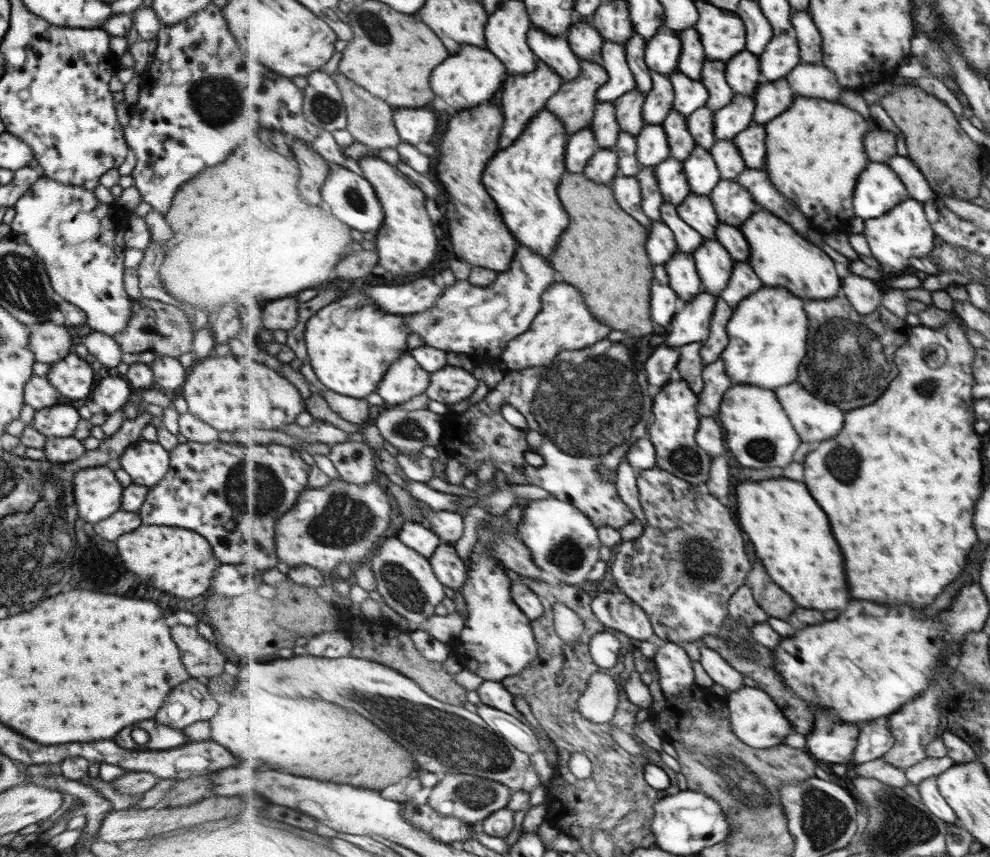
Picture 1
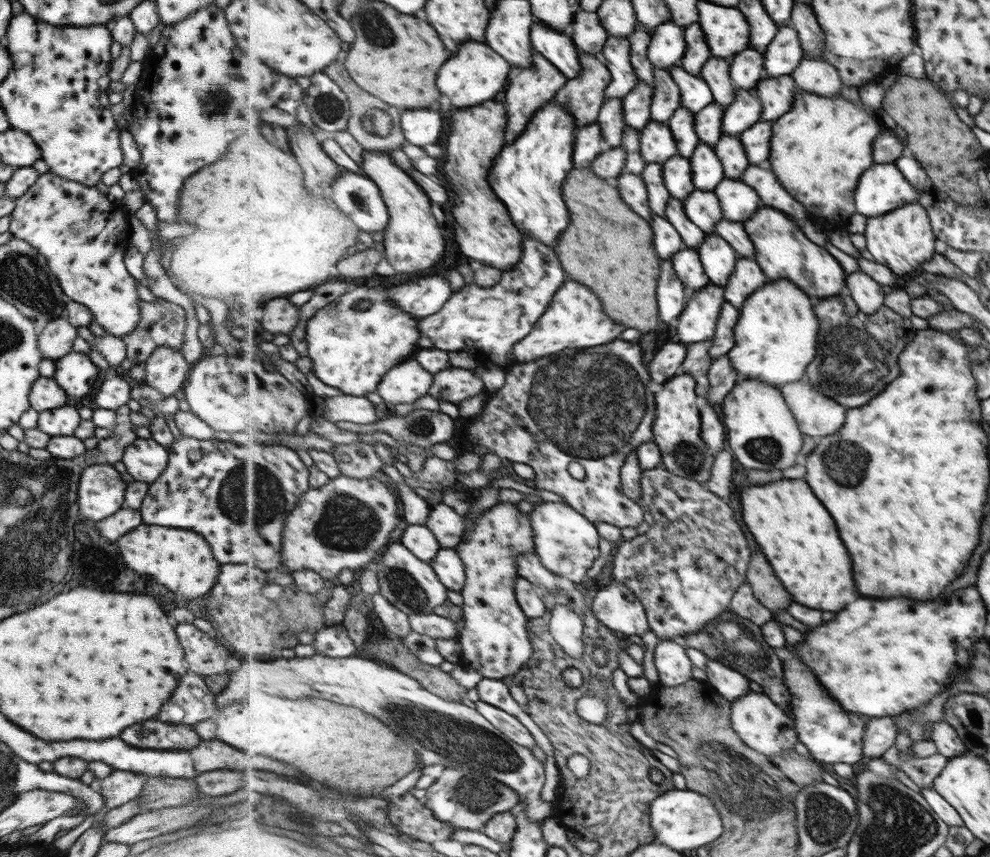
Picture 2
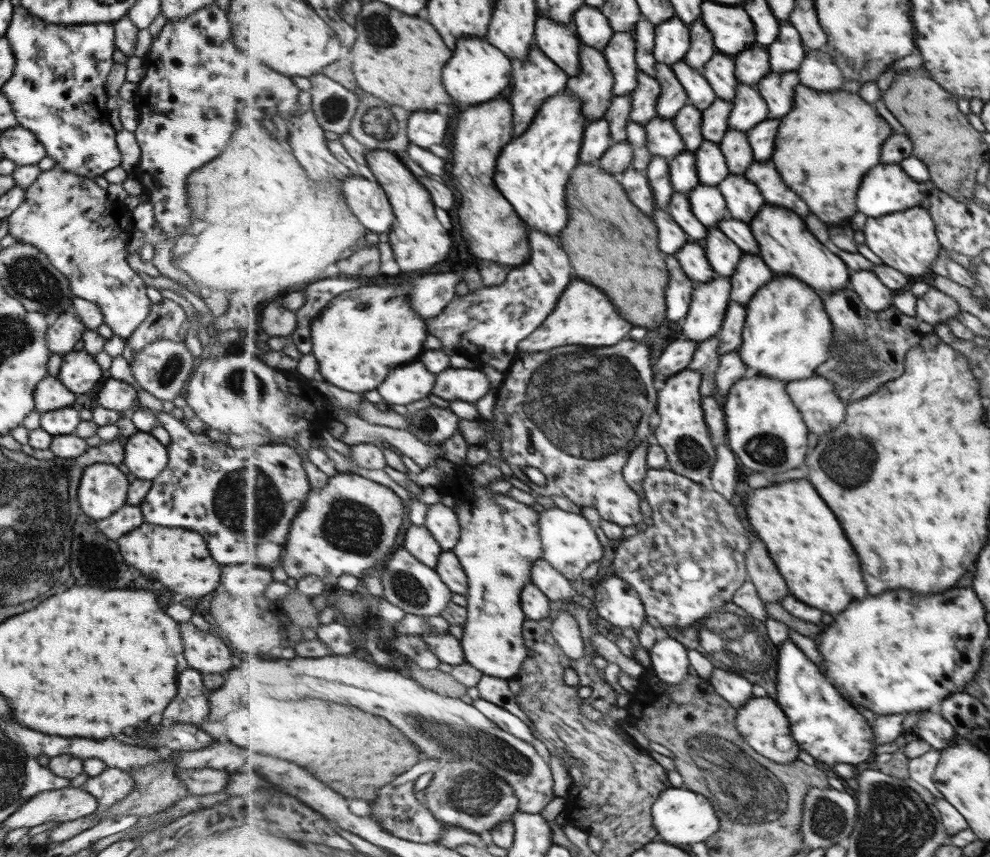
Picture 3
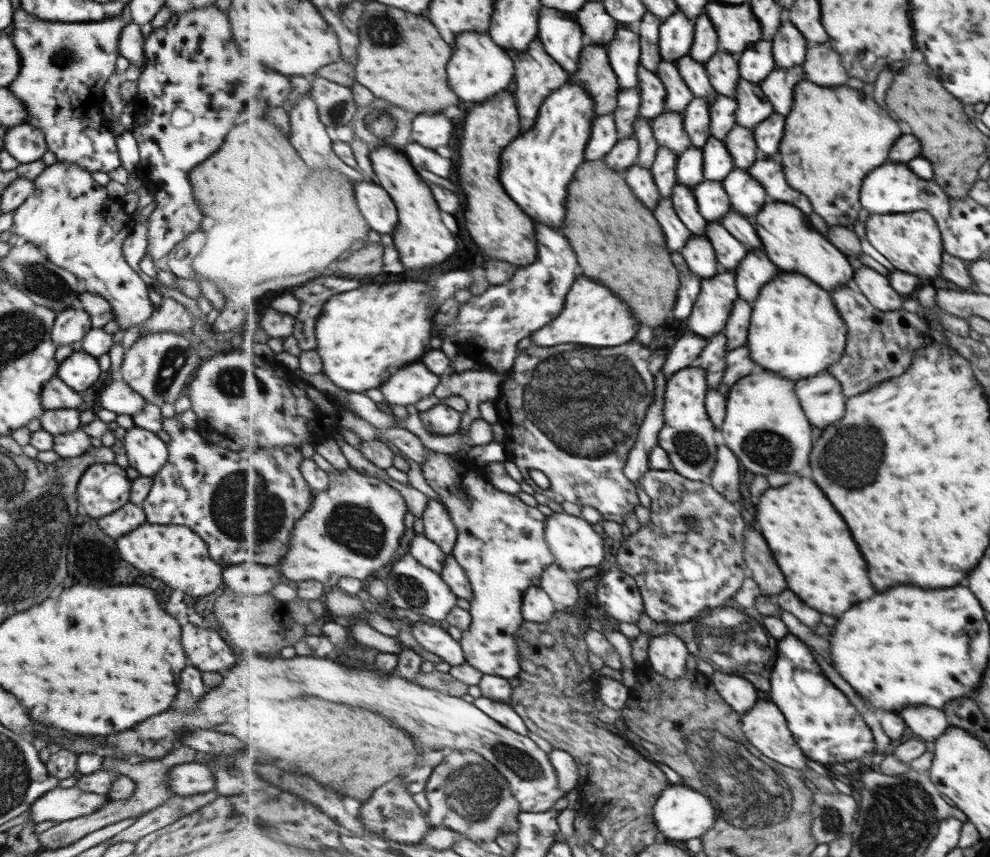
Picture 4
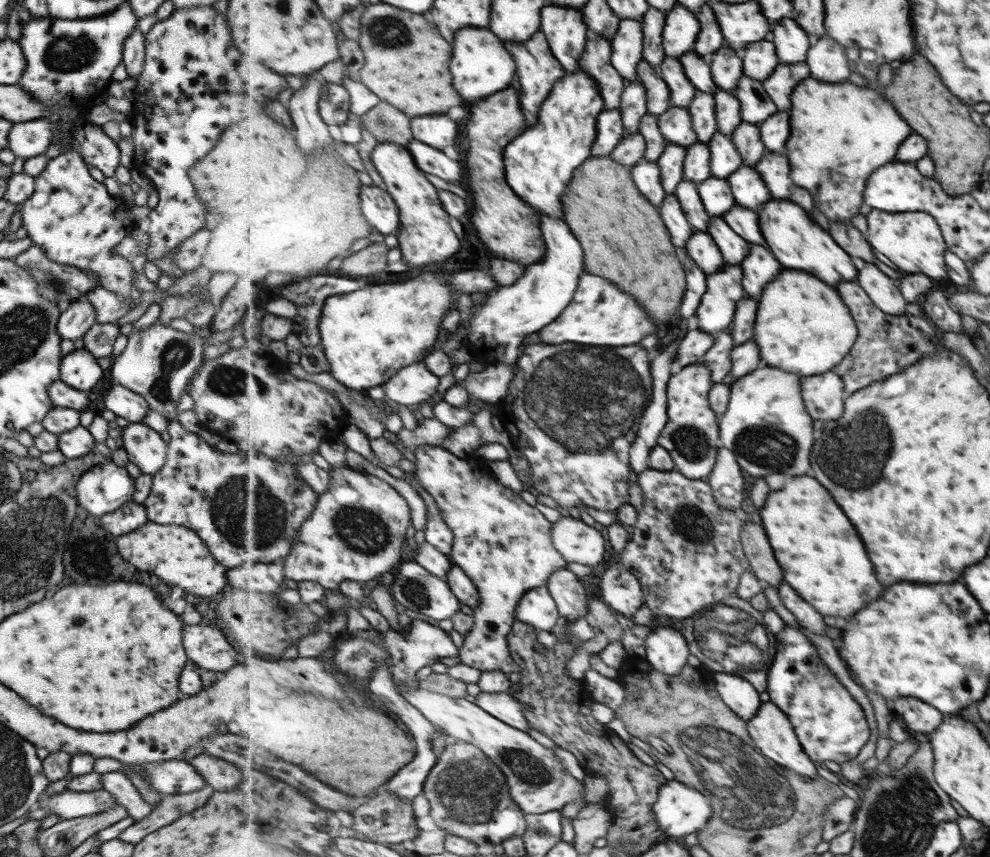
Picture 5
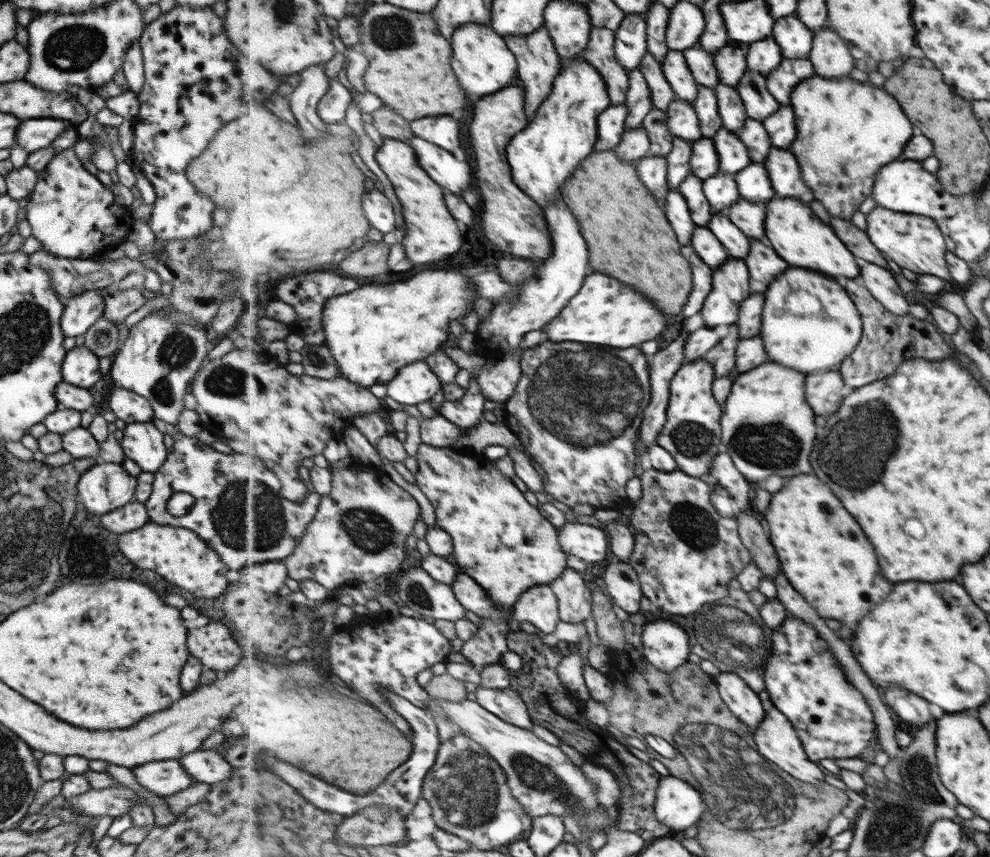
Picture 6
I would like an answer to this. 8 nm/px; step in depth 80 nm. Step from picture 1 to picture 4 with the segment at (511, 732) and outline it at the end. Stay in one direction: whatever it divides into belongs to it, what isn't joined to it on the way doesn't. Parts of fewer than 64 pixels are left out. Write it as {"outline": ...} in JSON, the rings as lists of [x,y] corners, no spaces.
{"outline":[[[481,696],[475,699],[473,704],[483,709],[501,724],[504,724],[503,726],[511,728],[513,732],[519,732],[523,736],[533,736],[537,740],[537,735],[531,734],[532,731],[526,726],[524,718],[515,710],[511,703],[505,704],[505,702],[497,702],[497,700]]]}

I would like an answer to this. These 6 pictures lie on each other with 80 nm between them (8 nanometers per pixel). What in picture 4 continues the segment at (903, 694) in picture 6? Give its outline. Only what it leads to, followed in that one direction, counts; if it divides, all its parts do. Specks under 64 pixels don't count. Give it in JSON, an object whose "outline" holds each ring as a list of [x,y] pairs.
{"outline":[[[915,704],[915,706],[905,706],[899,714],[905,719],[911,732],[925,742],[935,744],[935,738],[945,734],[945,730],[949,728],[945,713],[941,709]]]}

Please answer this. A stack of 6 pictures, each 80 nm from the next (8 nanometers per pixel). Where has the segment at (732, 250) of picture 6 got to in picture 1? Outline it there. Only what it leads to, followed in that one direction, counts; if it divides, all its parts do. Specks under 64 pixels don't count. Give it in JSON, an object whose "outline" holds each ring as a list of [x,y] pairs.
{"outline":[[[717,238],[705,239],[703,246],[693,254],[704,292],[715,296],[720,296],[729,284],[736,263],[721,243]]]}

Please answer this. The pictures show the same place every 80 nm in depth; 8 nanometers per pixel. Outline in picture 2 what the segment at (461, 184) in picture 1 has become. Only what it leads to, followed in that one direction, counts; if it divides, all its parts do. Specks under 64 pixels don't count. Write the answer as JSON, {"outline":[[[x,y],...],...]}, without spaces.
{"outline":[[[495,100],[455,112],[447,144],[447,162],[443,165],[449,184],[455,186],[455,190],[451,190],[455,194],[452,213],[457,216],[457,240],[461,250],[471,261],[483,262],[503,272],[511,272],[521,263],[525,237],[513,224],[507,205],[499,200],[489,184],[490,171],[506,145],[508,124],[508,108]]]}

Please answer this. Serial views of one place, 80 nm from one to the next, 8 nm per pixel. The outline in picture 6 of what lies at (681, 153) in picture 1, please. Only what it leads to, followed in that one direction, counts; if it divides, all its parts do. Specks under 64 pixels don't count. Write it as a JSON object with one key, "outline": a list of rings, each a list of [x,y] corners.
{"outline":[[[699,85],[699,94],[693,106],[699,115],[703,136],[713,139],[719,129],[724,127],[716,89]]]}

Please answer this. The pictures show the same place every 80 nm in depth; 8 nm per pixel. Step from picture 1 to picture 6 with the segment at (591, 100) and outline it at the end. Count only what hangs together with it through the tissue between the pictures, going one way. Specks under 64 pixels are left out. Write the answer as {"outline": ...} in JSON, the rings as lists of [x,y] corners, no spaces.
{"outline":[[[597,27],[583,56],[591,61],[604,76],[608,84],[612,104],[625,105],[631,83],[631,73],[616,55],[616,32],[613,29]]]}

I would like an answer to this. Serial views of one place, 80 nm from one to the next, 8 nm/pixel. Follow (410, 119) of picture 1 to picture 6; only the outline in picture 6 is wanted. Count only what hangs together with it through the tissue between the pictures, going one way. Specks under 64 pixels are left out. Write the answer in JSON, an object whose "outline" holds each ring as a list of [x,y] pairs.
{"outline":[[[429,116],[413,122],[413,132],[441,148],[455,150],[461,146],[461,126],[451,116]]]}

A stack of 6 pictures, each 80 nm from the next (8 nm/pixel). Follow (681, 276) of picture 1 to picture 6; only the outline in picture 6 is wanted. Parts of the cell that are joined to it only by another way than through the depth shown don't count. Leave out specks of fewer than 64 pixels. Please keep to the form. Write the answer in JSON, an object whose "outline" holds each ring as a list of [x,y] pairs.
{"outline":[[[697,226],[694,230],[694,237],[691,246],[697,250],[701,260],[705,261],[713,270],[719,268],[730,259],[730,254],[722,246],[722,242],[716,234],[707,227]]]}

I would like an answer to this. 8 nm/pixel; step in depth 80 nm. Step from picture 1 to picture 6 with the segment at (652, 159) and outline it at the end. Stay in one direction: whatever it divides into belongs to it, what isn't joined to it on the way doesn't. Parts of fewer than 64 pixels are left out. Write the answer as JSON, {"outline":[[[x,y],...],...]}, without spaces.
{"outline":[[[675,98],[666,113],[669,128],[675,137],[692,143],[704,137],[699,115],[688,100]]]}

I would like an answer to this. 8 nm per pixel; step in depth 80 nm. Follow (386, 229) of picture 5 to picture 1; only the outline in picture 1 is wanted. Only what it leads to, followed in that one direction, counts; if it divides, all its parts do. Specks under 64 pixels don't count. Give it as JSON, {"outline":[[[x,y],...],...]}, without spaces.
{"outline":[[[331,163],[331,170],[327,183],[321,189],[324,204],[329,208],[330,212],[341,220],[343,224],[347,224],[355,233],[371,232],[371,230],[379,230],[385,221],[384,208],[381,205],[380,198],[377,197],[376,189],[373,188],[368,178],[361,173],[353,172],[344,166]]]}

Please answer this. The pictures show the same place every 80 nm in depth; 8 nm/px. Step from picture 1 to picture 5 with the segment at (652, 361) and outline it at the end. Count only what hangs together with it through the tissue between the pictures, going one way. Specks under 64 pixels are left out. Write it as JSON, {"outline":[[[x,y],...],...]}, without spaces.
{"outline":[[[699,329],[686,332],[680,341],[678,355],[673,368],[671,368],[672,374],[677,374],[681,372],[682,368],[703,360],[703,356],[713,348],[715,341],[716,339],[711,336],[711,333]]]}

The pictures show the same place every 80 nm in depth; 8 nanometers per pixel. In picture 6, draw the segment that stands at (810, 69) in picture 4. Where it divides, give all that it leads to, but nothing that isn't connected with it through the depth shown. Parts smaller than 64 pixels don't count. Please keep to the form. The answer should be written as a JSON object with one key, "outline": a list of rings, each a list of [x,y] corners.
{"outline":[[[823,27],[816,33],[809,59],[816,68],[816,74],[828,79],[849,77],[851,70],[857,67],[856,57],[847,42],[831,28]]]}

